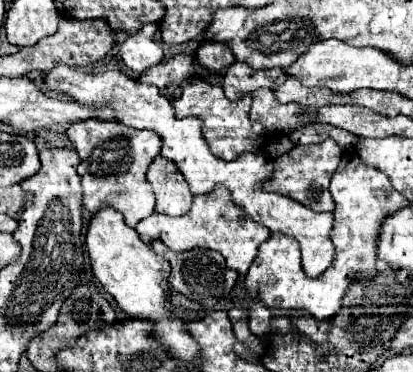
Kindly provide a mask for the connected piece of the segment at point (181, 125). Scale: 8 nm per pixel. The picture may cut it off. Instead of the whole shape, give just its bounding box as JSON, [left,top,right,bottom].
[45,65,335,277]

